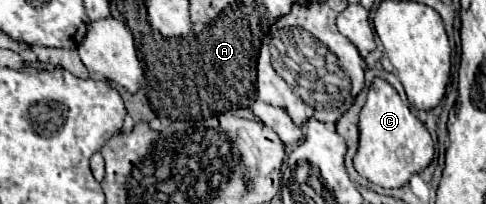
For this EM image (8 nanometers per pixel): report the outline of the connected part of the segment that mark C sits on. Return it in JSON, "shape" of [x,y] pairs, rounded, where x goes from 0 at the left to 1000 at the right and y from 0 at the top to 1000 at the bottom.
{"shape":[[[774,377],[757,436],[753,505],[737,564],[737,740],[728,828],[782,917],[827,917],[852,848],[864,848],[893,770],[893,701],[860,574],[823,485],[819,446],[790,387]]]}

